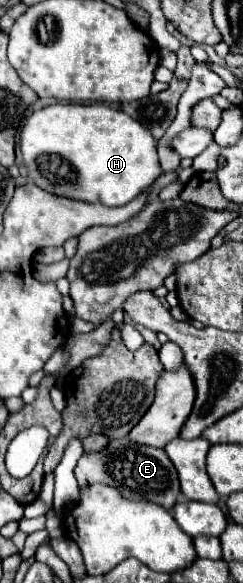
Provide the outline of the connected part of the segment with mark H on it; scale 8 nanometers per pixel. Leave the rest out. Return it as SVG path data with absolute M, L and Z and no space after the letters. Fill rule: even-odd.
M53 103L33 111L19 135L31 181L55 195L119 207L159 177L157 141L127 113L103 103Z

